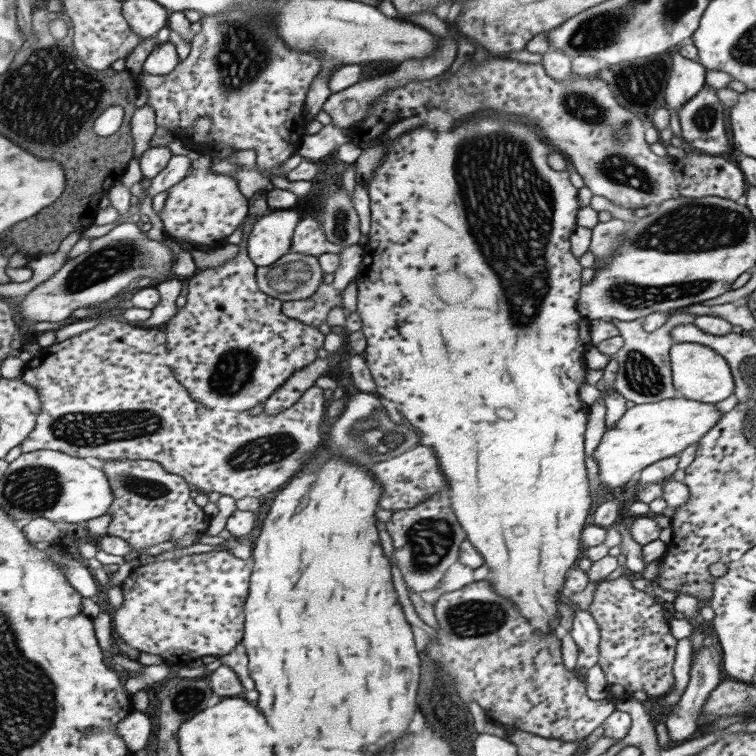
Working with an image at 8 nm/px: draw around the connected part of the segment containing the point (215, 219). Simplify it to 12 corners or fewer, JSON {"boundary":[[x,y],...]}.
{"boundary":[[179,139],[167,147],[191,163],[164,190],[169,238],[222,247],[247,217],[232,175]]}

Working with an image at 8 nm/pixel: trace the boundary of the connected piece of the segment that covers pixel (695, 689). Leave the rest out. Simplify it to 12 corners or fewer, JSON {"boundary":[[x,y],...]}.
{"boundary":[[692,650],[688,683],[664,718],[671,745],[689,740],[720,682],[715,655]]}

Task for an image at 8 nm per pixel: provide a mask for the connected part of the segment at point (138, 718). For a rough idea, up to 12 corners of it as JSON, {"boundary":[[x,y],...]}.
{"boundary":[[130,713],[114,733],[131,754],[144,750],[151,734],[146,713]]}

